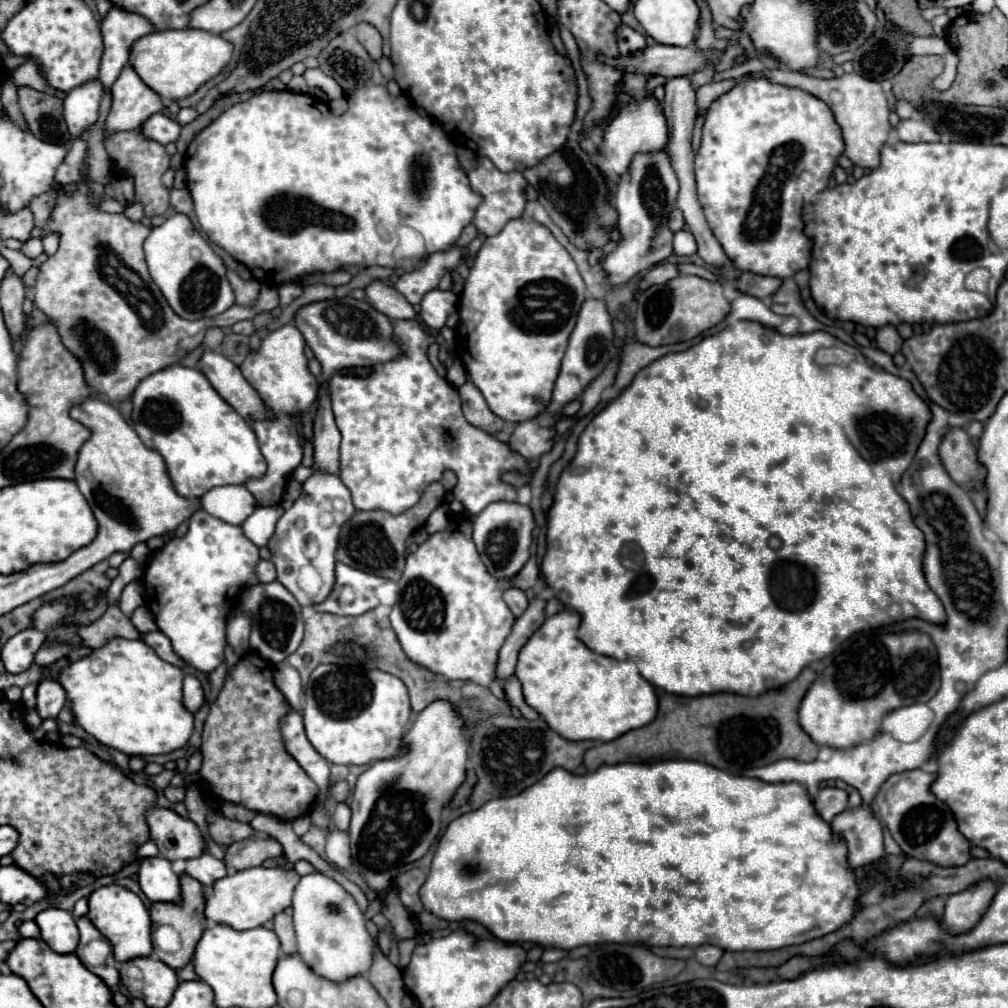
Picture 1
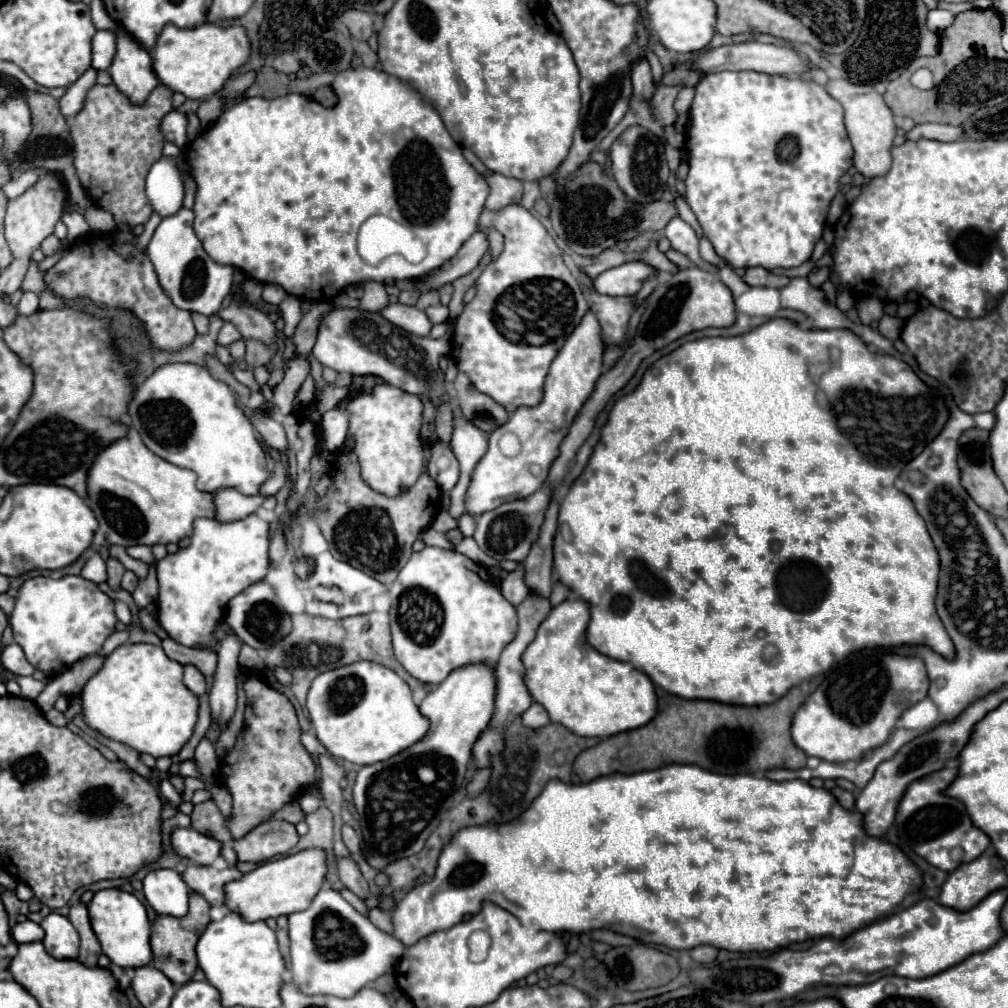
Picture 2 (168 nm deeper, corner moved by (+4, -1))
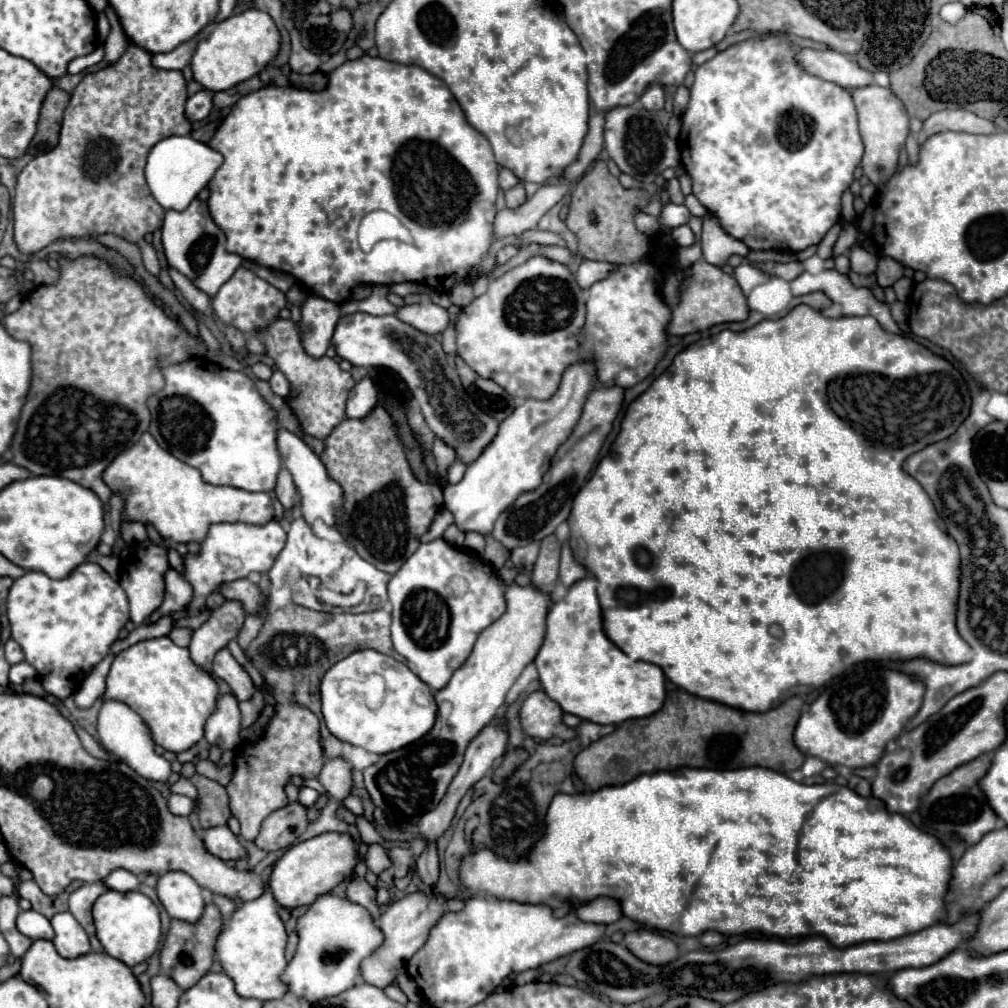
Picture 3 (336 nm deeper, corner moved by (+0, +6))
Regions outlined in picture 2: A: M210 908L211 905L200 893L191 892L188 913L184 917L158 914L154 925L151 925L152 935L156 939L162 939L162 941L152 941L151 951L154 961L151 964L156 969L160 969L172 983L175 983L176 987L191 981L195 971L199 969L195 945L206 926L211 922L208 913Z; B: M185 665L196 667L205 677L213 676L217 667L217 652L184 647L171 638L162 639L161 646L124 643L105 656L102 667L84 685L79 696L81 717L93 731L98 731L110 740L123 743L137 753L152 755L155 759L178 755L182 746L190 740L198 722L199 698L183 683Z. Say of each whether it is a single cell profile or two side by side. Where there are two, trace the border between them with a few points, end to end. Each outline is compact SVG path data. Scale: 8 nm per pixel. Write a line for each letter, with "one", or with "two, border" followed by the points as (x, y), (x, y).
A: one
B: two, border (161, 645), (161, 649), (167, 656), (183, 666)

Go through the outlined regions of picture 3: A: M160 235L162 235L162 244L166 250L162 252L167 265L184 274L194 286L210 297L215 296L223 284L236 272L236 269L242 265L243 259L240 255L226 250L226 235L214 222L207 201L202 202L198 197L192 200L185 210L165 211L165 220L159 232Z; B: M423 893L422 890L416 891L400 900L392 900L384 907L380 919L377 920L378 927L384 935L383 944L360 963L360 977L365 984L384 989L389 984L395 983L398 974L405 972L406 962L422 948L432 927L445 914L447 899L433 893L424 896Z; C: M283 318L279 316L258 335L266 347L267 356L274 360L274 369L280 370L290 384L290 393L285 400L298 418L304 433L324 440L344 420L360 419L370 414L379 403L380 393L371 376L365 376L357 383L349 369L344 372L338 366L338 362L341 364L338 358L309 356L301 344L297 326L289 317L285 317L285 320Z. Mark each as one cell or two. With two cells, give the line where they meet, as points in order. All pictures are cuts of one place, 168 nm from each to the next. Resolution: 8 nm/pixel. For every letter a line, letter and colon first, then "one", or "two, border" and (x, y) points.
A: one
B: one
C: two, border (357, 383), (348, 392), (344, 408), (344, 414), (347, 418)

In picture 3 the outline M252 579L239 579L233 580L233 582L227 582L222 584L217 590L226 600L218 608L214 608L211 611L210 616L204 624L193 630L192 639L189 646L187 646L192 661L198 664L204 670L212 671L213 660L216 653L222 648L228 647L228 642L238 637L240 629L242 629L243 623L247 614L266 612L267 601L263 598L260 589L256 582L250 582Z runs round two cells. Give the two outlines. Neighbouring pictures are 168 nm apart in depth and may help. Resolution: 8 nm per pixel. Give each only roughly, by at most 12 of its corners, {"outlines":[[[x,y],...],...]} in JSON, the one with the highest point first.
{"outlines":[[[239,579],[217,590],[236,600],[247,614],[266,612],[267,601],[256,582]],[[224,600],[193,630],[192,661],[212,671],[216,653],[238,637],[246,616]]]}

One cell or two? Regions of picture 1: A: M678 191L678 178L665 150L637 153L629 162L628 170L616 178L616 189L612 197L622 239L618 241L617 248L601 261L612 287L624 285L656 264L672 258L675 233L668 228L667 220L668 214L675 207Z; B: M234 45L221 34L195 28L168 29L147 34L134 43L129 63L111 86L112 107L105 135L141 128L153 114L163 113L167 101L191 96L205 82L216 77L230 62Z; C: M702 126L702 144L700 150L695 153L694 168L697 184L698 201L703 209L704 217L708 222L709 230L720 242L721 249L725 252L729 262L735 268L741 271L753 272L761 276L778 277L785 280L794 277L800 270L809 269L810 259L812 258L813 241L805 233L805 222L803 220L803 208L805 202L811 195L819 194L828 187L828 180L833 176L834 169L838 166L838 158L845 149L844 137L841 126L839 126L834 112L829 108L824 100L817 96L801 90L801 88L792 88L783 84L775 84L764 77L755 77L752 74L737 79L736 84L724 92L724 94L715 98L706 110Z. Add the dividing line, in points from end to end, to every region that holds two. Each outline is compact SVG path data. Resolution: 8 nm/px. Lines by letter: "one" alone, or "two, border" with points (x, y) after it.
A: one
B: two, border (128, 63), (134, 68), (139, 77), (165, 102)
C: one

